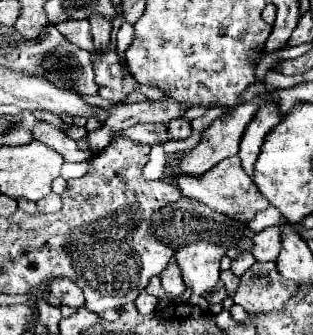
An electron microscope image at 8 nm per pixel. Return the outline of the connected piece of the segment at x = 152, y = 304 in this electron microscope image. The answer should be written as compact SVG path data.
M142 290L135 300L136 308L142 312L142 314L150 314L156 310L158 306L158 298L148 294L146 290Z

